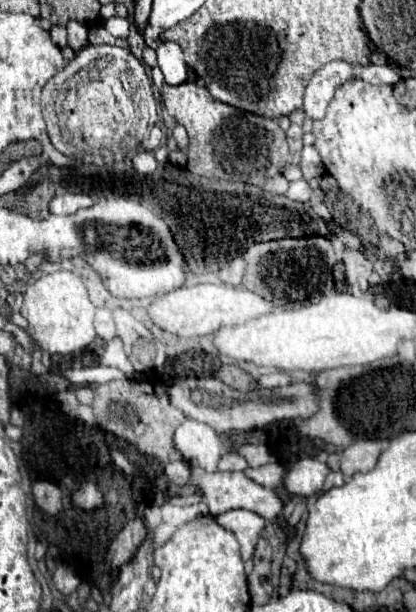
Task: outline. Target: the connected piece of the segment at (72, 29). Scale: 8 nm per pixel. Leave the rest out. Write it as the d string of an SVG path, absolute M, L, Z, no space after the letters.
M69 21L67 23L67 35L69 35L69 47L73 51L79 51L89 43L87 41L87 27L79 21Z

